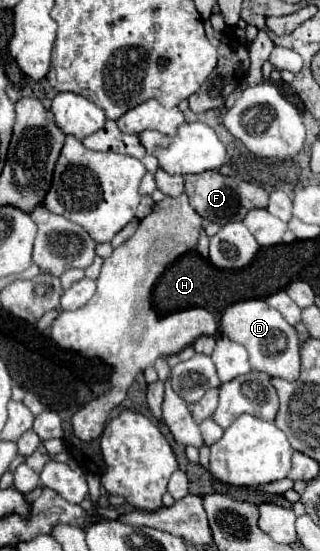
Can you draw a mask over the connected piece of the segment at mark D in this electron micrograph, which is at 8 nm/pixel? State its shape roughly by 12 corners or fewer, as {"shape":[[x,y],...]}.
{"shape":[[264,300],[226,308],[222,334],[252,370],[300,376],[300,340]]}

